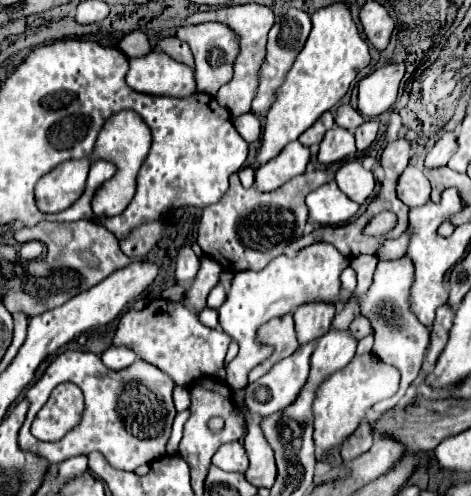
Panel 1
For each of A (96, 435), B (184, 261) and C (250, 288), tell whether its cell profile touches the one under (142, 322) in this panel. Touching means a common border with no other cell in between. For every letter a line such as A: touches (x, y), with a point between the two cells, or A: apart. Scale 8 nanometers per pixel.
A: touches (159, 369)
B: touches (196, 273)
C: touches (225, 332)

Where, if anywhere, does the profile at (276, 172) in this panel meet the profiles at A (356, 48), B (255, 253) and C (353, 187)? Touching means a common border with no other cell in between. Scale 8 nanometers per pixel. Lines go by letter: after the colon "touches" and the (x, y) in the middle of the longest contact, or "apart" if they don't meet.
A: touches (279, 152)
B: touches (278, 187)
C: apart

